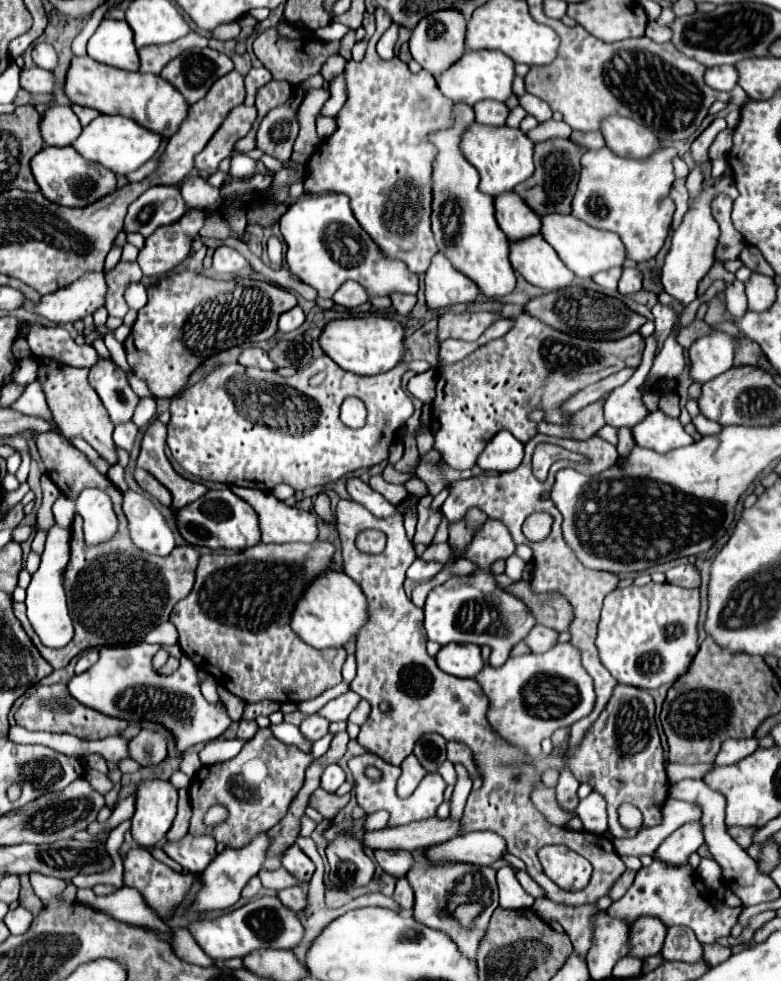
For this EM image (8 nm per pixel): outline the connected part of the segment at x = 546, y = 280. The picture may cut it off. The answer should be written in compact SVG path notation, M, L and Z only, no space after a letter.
M542 235L510 243L510 263L528 283L544 291L566 289L576 277Z

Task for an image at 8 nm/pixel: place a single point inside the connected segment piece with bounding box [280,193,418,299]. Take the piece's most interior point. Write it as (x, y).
(326, 246)

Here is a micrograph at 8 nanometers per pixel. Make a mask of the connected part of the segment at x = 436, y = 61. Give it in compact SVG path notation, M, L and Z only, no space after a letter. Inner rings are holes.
M438 11L438 13L432 13L430 17L424 17L416 25L410 37L410 53L414 61L422 65L422 69L426 69L438 79L440 73L444 73L450 65L454 65L454 61L458 61L464 55L464 35L466 35L466 19L462 17L462 13ZM440 25L444 27L444 31L440 35L434 35L434 29Z

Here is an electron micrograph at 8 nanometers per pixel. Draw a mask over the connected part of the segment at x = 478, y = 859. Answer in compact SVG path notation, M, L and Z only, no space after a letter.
M472 831L428 849L426 857L436 863L492 865L506 851L504 839L492 831Z

